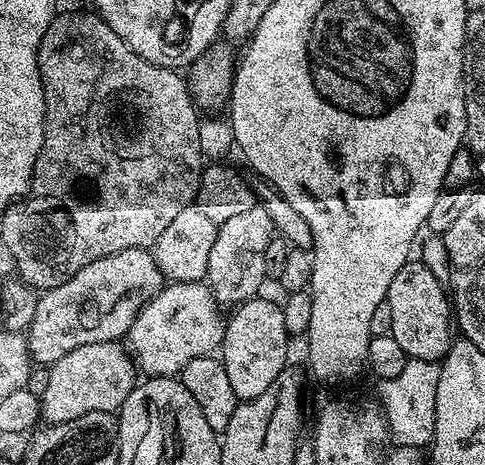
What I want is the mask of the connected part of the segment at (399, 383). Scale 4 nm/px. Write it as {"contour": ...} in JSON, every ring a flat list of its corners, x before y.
{"contour":[[407,359,402,373,377,385,377,399,395,445,425,449,433,444,436,430,436,382,440,382,440,367,435,361]]}

